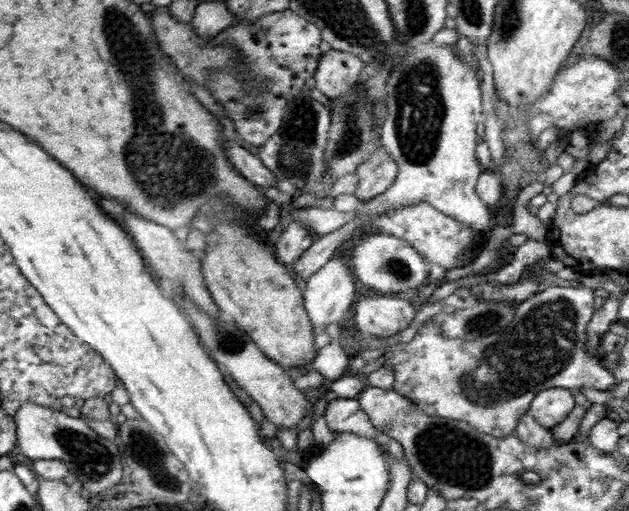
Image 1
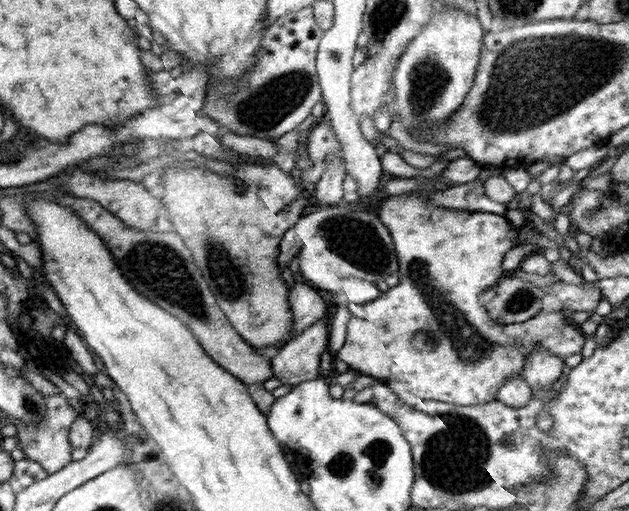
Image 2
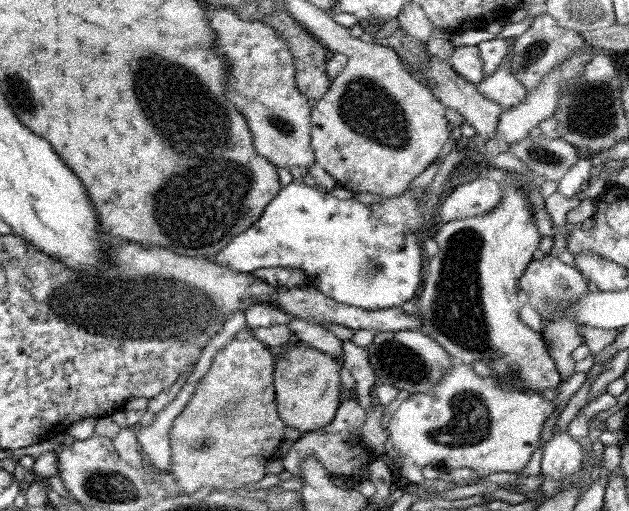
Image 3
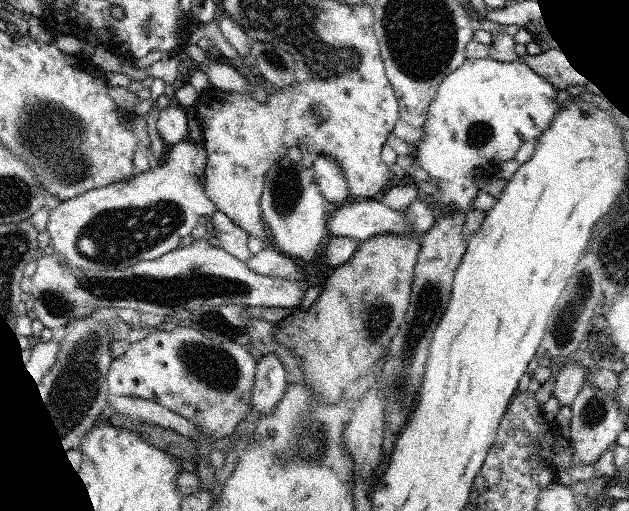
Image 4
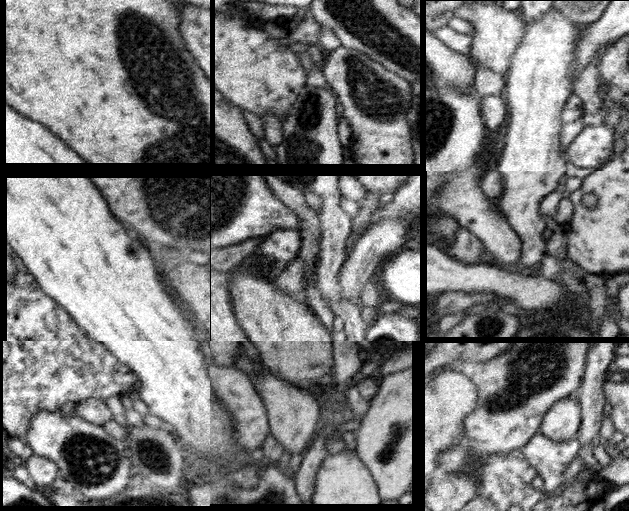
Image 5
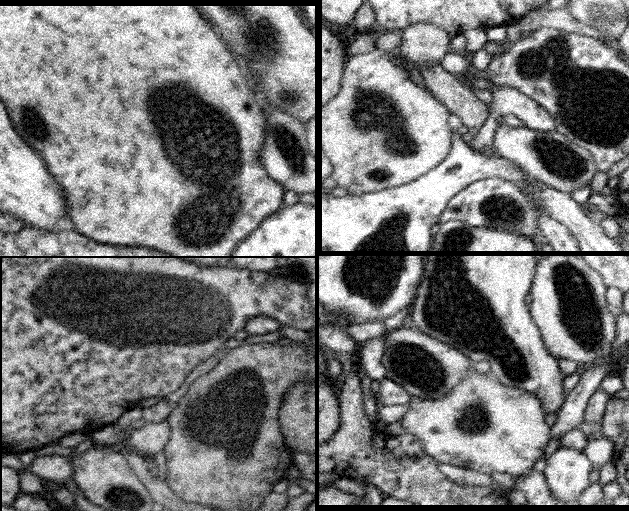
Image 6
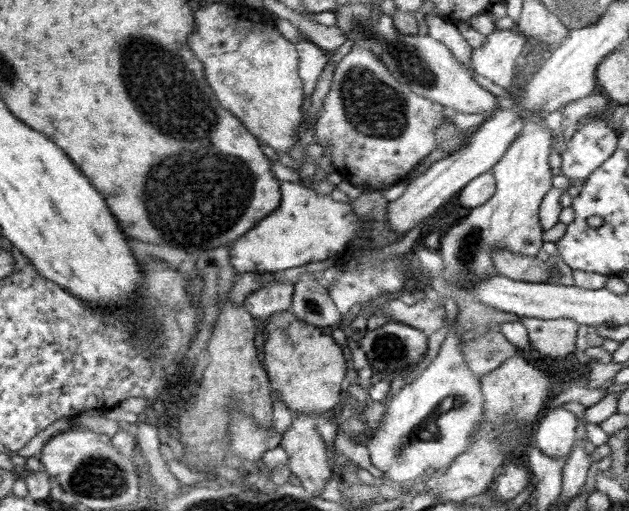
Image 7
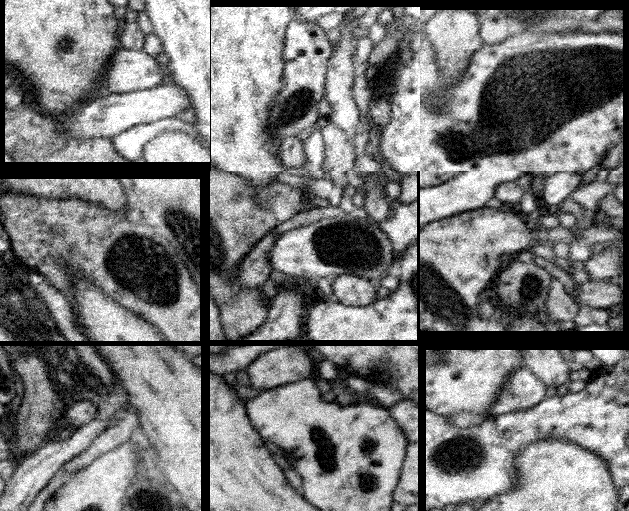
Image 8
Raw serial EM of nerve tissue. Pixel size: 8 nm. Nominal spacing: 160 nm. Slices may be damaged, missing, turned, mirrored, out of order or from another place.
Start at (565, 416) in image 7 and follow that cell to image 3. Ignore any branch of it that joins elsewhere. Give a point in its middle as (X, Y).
(563, 456)

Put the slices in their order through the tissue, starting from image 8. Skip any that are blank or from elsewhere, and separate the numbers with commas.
8, 2, 4, 1, 5, 7, 3, 6

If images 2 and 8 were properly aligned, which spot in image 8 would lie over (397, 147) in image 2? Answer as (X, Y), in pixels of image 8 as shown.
(403, 161)

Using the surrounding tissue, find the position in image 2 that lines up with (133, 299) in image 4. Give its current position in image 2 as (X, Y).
(360, 68)

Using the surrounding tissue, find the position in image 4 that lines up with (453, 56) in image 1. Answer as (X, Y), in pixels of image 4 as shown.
(72, 226)

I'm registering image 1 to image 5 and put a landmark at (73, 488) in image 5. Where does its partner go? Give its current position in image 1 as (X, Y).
(77, 496)

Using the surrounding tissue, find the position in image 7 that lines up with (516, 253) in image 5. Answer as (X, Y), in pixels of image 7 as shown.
(509, 257)

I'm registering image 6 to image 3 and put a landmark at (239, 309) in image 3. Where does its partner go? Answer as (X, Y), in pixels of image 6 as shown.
(240, 311)

